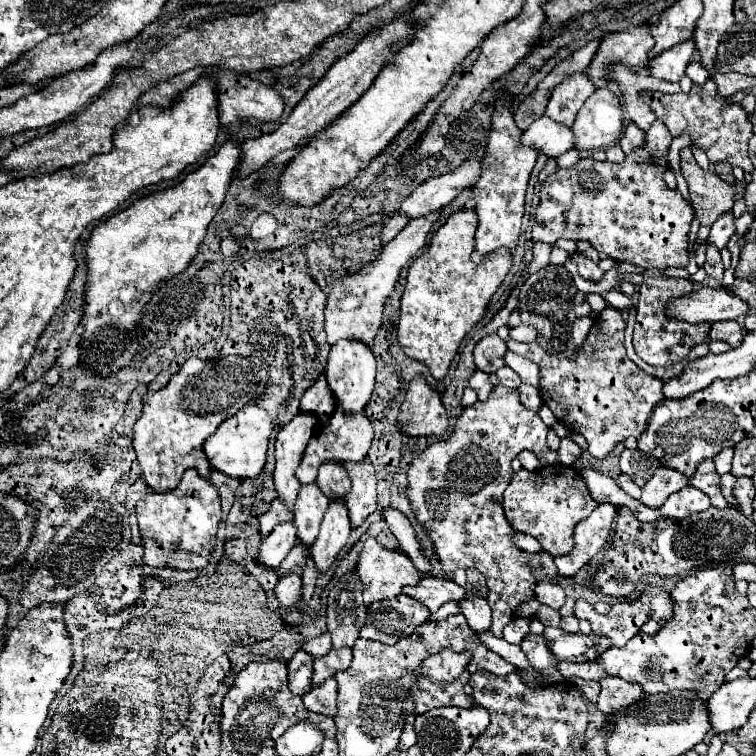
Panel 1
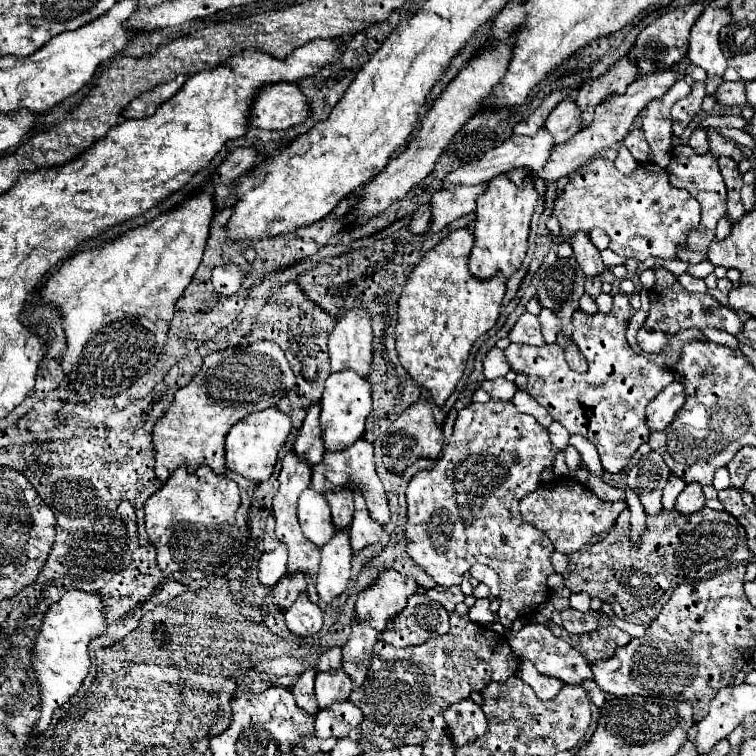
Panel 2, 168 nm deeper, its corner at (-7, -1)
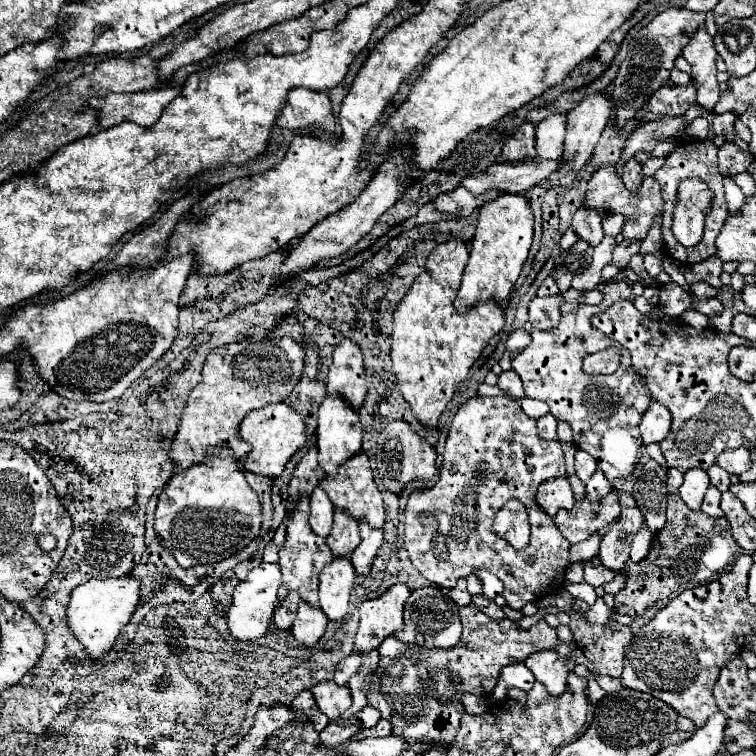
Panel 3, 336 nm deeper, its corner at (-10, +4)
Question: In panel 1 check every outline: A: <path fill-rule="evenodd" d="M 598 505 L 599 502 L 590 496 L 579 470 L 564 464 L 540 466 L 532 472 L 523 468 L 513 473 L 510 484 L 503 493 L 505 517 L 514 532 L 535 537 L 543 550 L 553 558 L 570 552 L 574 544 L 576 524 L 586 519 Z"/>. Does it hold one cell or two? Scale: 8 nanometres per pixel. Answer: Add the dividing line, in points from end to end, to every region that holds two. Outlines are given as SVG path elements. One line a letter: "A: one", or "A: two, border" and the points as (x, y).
A: one

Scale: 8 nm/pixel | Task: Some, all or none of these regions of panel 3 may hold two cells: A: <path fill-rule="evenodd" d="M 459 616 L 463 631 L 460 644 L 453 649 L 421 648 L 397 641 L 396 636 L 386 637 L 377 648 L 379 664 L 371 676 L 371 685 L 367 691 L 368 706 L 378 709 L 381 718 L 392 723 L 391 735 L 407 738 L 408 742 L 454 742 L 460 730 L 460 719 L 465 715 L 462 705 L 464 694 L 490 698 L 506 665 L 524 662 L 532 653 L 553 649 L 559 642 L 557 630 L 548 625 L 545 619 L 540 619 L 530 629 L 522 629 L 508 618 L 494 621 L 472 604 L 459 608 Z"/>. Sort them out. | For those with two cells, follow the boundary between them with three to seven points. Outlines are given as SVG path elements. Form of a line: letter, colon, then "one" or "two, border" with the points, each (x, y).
A: one

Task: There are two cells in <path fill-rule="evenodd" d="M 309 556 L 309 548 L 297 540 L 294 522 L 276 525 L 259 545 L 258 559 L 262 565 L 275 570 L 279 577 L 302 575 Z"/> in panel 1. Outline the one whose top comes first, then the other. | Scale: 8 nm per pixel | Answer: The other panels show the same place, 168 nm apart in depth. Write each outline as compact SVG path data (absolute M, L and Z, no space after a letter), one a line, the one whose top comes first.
M287 521L276 525L270 535L263 537L259 545L258 559L260 563L269 569L278 570L296 542L298 540L294 522Z
M296 542L290 553L282 561L280 568L275 570L275 574L279 577L287 577L291 574L302 575L309 556L309 548L304 543Z

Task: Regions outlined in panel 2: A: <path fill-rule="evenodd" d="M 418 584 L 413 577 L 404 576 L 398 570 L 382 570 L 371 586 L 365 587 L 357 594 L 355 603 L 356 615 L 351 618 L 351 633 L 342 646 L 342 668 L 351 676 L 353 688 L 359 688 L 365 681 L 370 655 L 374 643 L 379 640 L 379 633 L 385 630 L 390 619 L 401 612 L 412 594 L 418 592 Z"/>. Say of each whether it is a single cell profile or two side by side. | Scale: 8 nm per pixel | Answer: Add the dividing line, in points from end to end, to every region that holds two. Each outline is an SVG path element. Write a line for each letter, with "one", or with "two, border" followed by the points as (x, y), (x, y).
A: two, border (356, 614), (361, 620), (365, 620), (379, 632)

